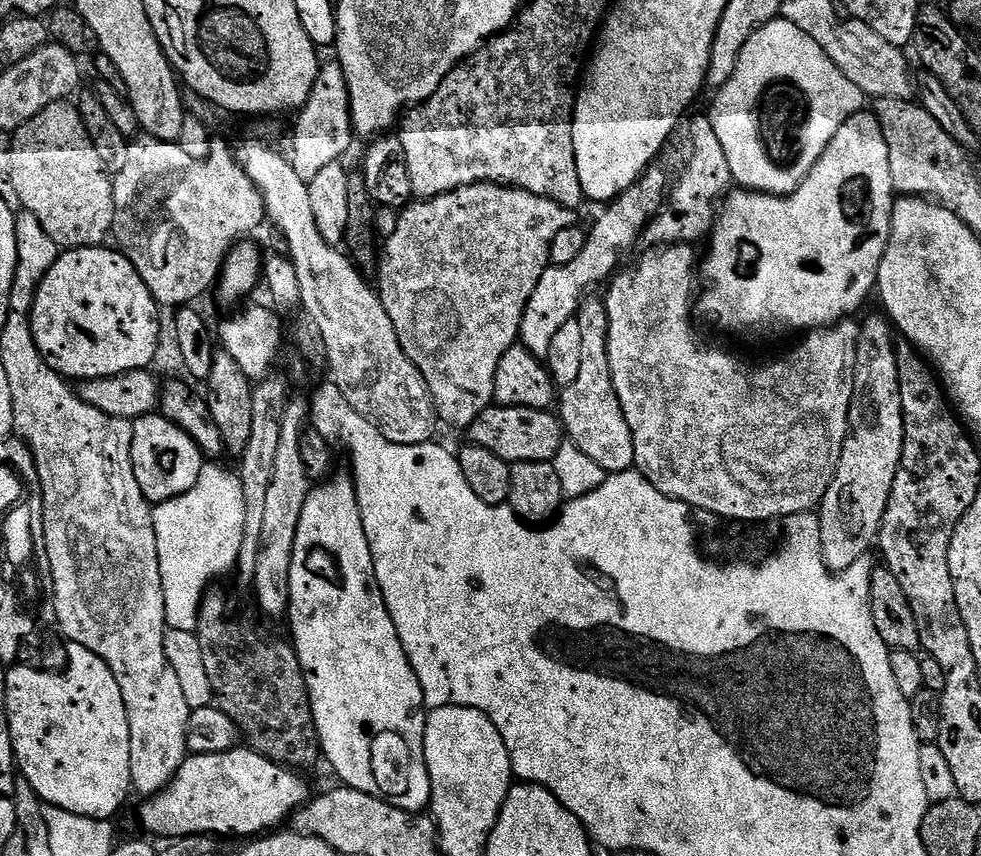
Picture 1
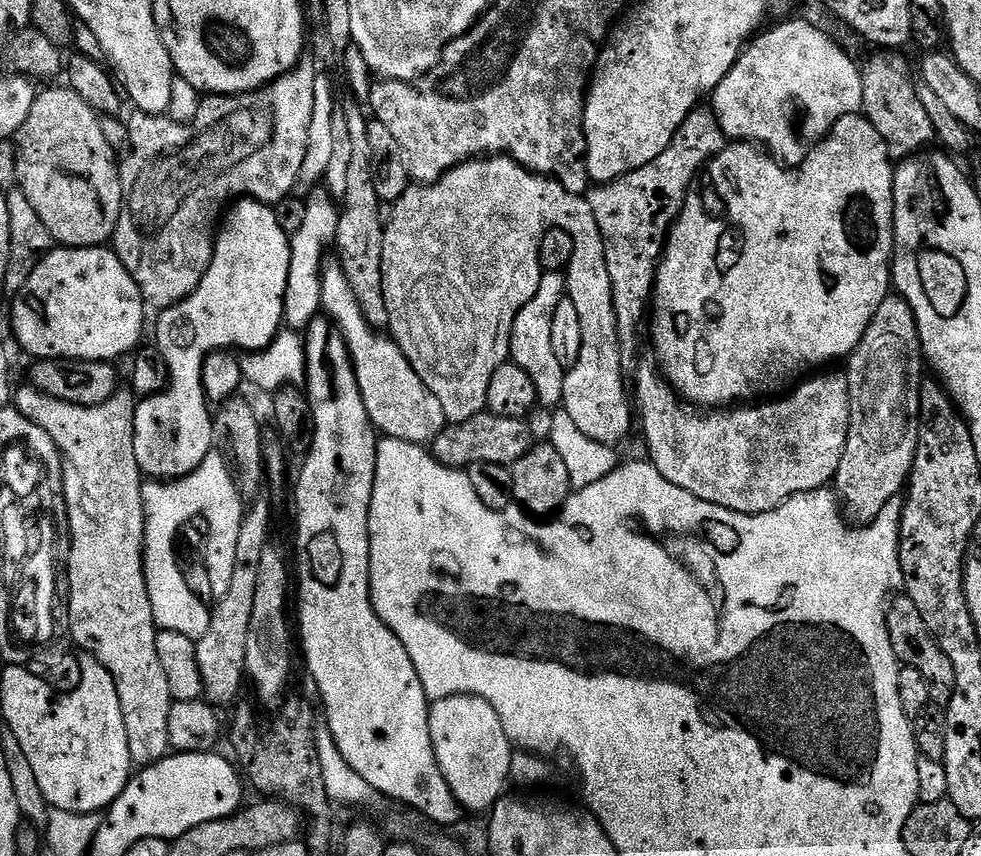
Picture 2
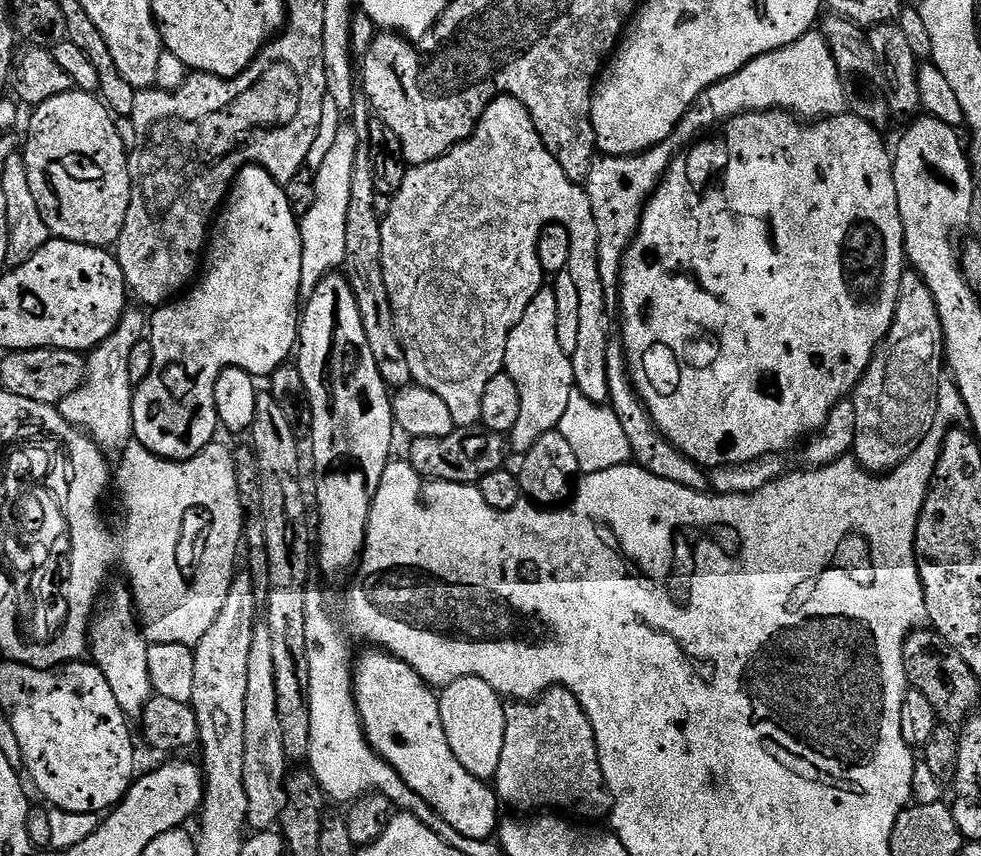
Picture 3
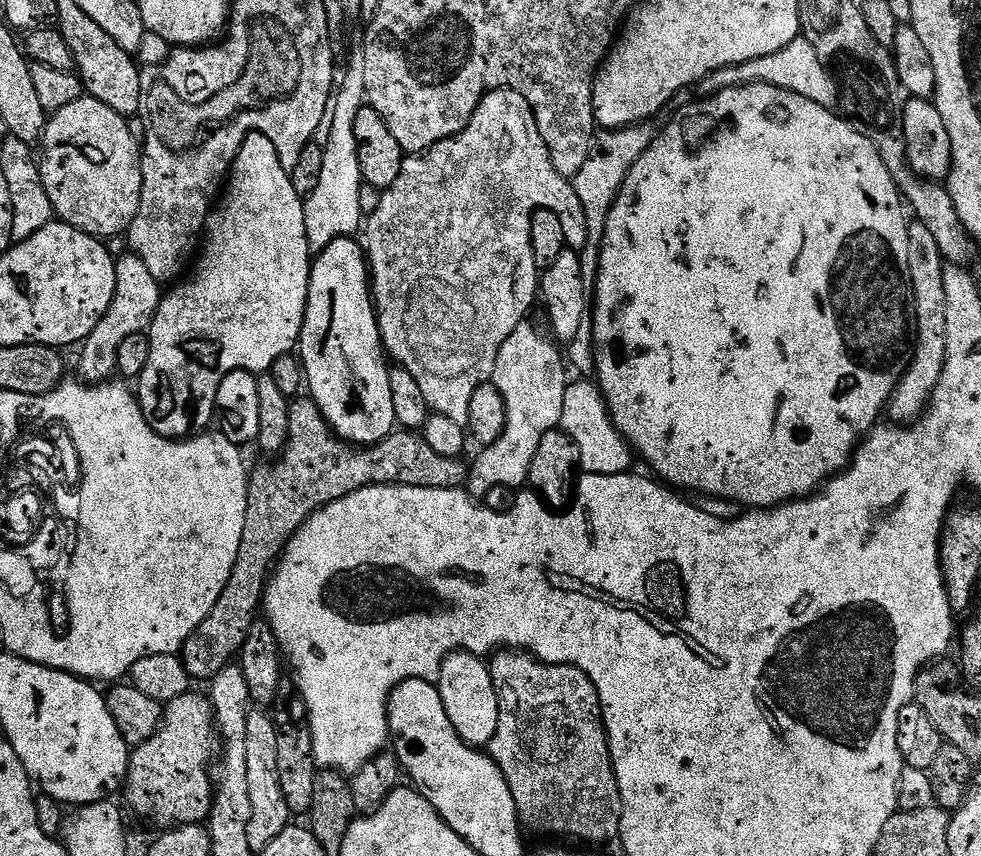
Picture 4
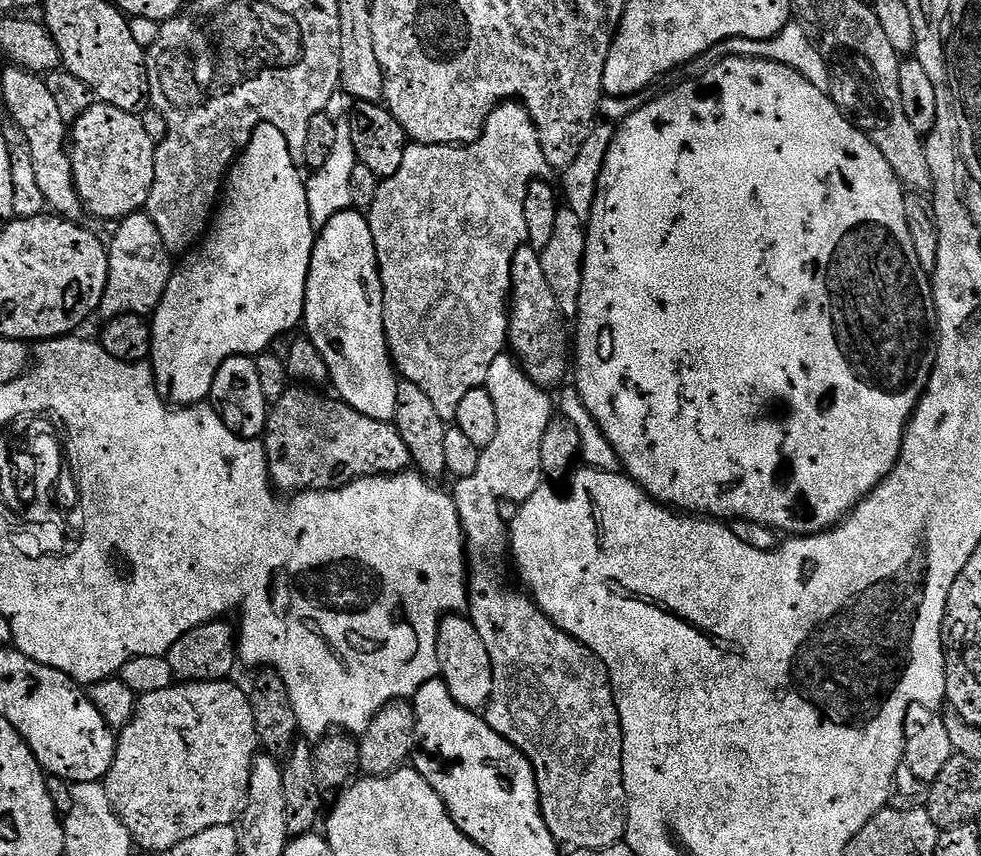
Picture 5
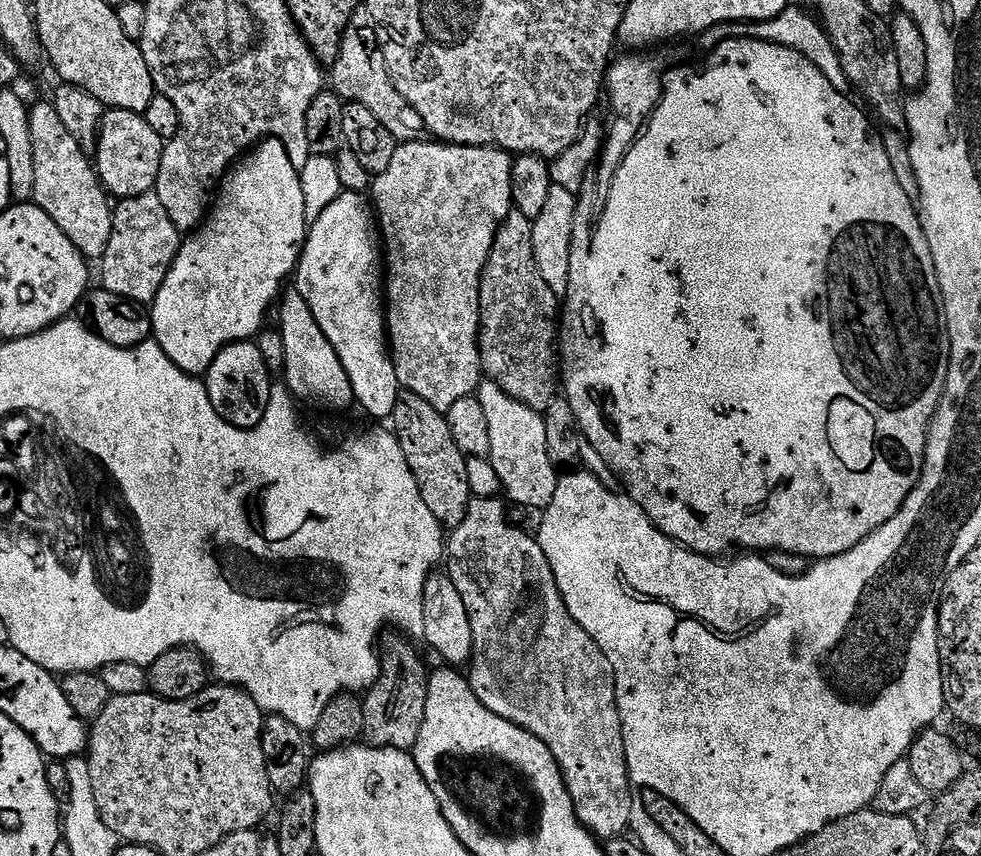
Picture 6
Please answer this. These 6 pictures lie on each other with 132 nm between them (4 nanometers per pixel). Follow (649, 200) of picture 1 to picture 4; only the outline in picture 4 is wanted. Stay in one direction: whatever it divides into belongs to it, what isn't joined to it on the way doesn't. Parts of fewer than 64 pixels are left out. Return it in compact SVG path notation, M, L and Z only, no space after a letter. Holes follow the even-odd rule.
M532 322L520 324L518 330L502 342L498 362L494 362L491 383L498 386L506 402L506 430L502 430L502 438L498 438L498 442L481 451L484 453L477 458L476 465L471 465L466 488L473 497L483 498L494 486L516 490L528 484L530 462L534 462L538 442L542 442L551 428L561 427L562 404L570 383L567 371L566 356L557 341L551 335L543 336Z

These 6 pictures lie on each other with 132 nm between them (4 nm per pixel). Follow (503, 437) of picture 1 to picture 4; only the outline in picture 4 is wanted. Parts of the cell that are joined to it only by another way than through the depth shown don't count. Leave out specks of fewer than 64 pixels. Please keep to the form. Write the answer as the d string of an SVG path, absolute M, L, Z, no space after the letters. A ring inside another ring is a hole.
M296 398L291 401L288 441L276 461L278 461L277 464L260 464L256 469L254 467L251 469L248 478L246 518L242 526L242 538L238 546L234 570L230 570L230 578L218 602L214 602L214 610L206 614L204 621L186 638L184 647L181 649L181 660L193 681L211 681L222 669L229 667L240 653L246 642L246 634L250 634L250 626L258 619L258 613L261 611L264 590L270 579L270 569L274 562L279 561L289 536L303 526L308 517L321 506L343 496L349 496L359 488L371 488L373 484L409 484L415 488L463 489L470 475L469 465L467 463L464 465L460 456L438 454L438 450L434 450L434 446L430 446L430 442L424 439L423 435L412 430L393 430L385 440L379 440L376 444L360 447L349 444L333 432L322 410L311 398Z

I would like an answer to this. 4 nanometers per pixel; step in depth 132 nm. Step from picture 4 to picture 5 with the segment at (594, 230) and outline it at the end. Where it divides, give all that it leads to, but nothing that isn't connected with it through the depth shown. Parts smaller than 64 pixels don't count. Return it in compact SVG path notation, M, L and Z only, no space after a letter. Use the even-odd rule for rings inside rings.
M655 87L644 88L643 91L633 96L624 97L603 97L599 104L597 117L599 120L592 128L590 134L586 138L586 142L582 144L582 149L578 152L578 157L574 158L574 162L570 166L561 171L562 186L560 192L565 205L572 209L578 218L587 221L592 216L593 202L598 198L599 181L601 170L604 168L605 156L608 153L610 142L615 136L617 124L627 118L630 114L634 114L638 109L642 109L655 99L658 92Z

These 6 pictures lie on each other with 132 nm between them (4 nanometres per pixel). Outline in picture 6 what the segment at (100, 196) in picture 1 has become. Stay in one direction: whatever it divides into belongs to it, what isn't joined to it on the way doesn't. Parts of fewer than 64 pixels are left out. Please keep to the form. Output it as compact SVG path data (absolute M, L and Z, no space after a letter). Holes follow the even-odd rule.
M117 108L105 111L94 153L94 167L109 197L128 200L153 191L158 182L165 143L143 114Z

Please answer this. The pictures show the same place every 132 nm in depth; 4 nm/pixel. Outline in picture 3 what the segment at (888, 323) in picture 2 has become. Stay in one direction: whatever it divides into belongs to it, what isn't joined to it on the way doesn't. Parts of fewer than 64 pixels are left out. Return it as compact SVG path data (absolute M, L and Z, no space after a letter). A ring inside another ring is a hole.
M906 270L902 286L898 286L894 322L850 396L858 417L854 455L860 467L873 474L887 474L918 450L936 421L942 395L940 371L945 368L944 331L934 294L918 273Z

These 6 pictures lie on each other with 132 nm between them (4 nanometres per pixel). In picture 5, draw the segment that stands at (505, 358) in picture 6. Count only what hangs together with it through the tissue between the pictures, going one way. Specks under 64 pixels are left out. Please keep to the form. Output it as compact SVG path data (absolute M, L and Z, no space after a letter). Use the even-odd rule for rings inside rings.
M527 246L520 248L512 263L507 347L521 370L545 390L559 389L570 376L570 328L564 323L564 311L554 298L554 290L550 290L550 282L546 282L539 252Z

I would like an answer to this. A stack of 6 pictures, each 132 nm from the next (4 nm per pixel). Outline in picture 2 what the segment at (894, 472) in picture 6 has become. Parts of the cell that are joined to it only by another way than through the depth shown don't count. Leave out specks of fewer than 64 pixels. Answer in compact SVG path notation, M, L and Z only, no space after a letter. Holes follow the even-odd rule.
M862 114L843 116L798 166L781 167L757 145L747 142L729 143L709 162L700 173L698 183L689 190L680 217L669 231L663 257L656 266L655 287L650 297L655 359L664 379L676 389L681 401L700 410L724 410L729 406L740 406L767 397L772 394L767 392L774 391L779 384L792 379L795 381L816 370L811 368L819 364L828 364L831 360L843 361L851 356L852 351L862 342L874 314L878 314L878 306L882 306L892 288L893 171L894 161L888 155L882 134L878 134L878 130L874 130L872 123Z

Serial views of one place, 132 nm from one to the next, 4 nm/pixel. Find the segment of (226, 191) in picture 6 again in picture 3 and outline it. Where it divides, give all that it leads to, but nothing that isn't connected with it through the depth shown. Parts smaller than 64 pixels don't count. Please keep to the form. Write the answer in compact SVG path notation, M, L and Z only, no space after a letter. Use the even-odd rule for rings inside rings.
M248 164L237 174L228 189L226 203L210 229L206 252L209 272L205 271L183 298L157 307L153 311L156 313L150 316L154 362L150 366L150 374L135 385L132 393L135 443L146 446L146 450L162 460L189 460L217 439L214 382L218 382L218 374L222 374L222 370L241 368L257 378L271 377L273 370L291 357L288 356L291 352L293 355L298 344L300 283L304 280L306 268L302 258L300 220L294 210L290 210L290 202L286 202L284 185L279 184L261 164Z

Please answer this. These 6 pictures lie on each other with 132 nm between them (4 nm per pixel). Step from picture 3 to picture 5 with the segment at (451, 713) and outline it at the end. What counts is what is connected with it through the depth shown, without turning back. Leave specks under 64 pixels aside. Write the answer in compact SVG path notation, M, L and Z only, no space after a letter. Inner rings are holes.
M449 614L440 621L436 635L436 653L440 663L439 679L446 682L454 702L463 708L480 710L492 697L492 663L482 642L482 634L464 614Z

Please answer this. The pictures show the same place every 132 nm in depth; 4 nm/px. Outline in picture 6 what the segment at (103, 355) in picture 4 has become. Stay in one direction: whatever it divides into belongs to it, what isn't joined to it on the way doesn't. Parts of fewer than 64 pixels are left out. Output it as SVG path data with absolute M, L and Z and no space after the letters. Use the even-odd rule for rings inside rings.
M155 191L120 200L112 213L112 233L99 261L100 281L110 294L118 294L141 306L151 305L182 243L182 233L170 222Z

